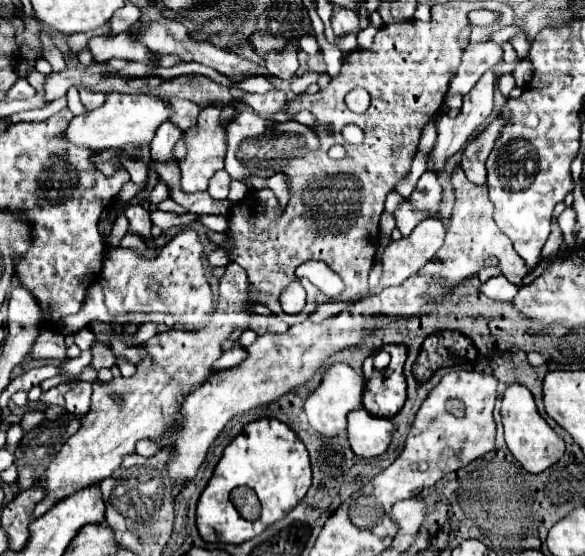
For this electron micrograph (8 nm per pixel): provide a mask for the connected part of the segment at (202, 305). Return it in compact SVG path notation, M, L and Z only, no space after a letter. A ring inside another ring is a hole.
M184 228L172 238L154 260L146 260L134 250L112 248L104 258L100 286L104 290L104 304L112 316L130 312L168 312L182 316L186 312L210 312L212 290L206 282L204 246L194 230Z

